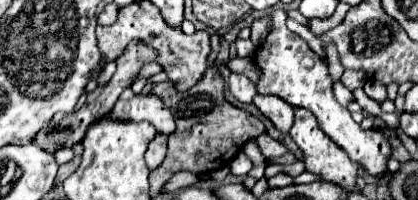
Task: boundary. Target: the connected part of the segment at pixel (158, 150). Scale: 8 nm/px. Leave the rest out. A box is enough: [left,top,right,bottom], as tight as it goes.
[146,134,168,170]

